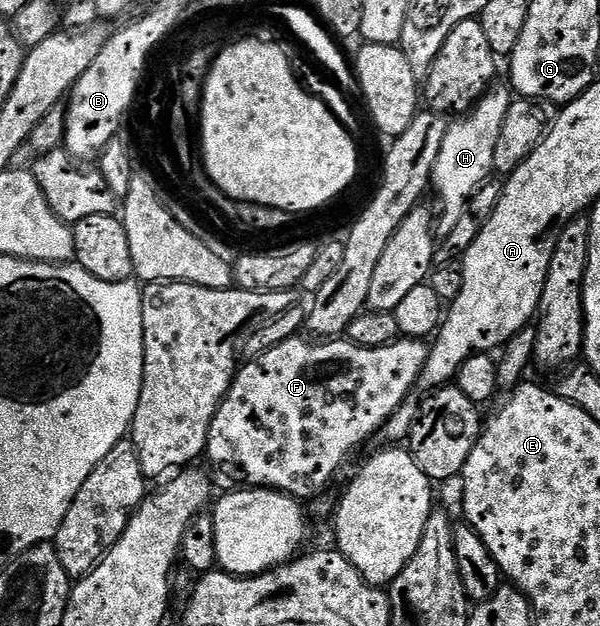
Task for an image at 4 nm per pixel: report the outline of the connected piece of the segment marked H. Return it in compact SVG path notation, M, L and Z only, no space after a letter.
M490 88L468 113L450 120L447 135L443 135L443 147L439 147L439 159L435 159L431 182L432 192L437 192L437 197L441 200L441 213L439 209L435 217L435 233L438 238L451 235L470 199L490 180L494 172L495 143L499 139L503 119L507 119L511 100L508 88L497 88Z

